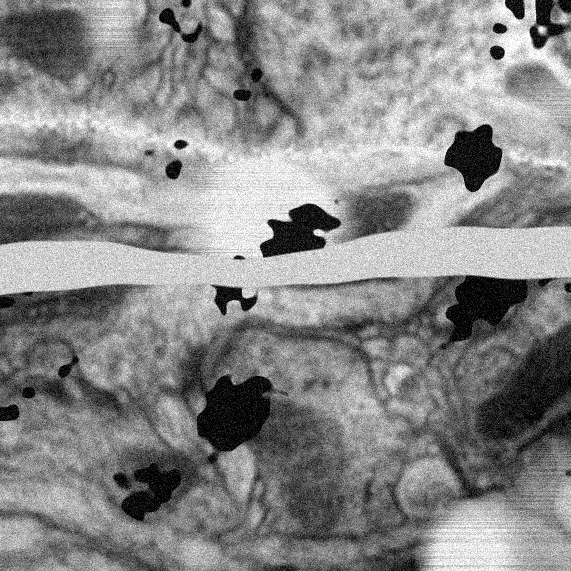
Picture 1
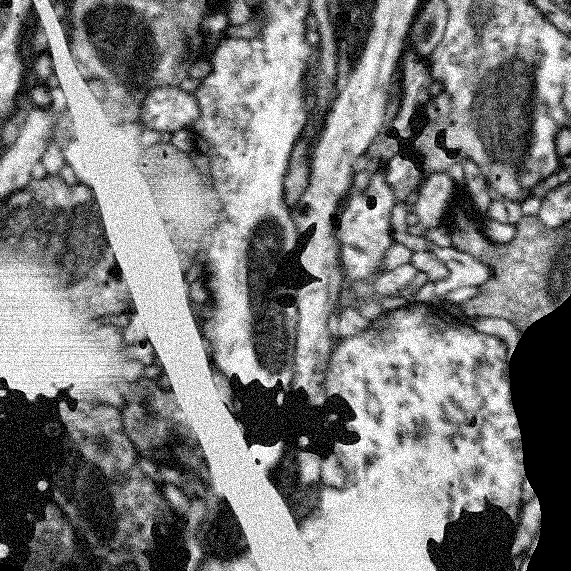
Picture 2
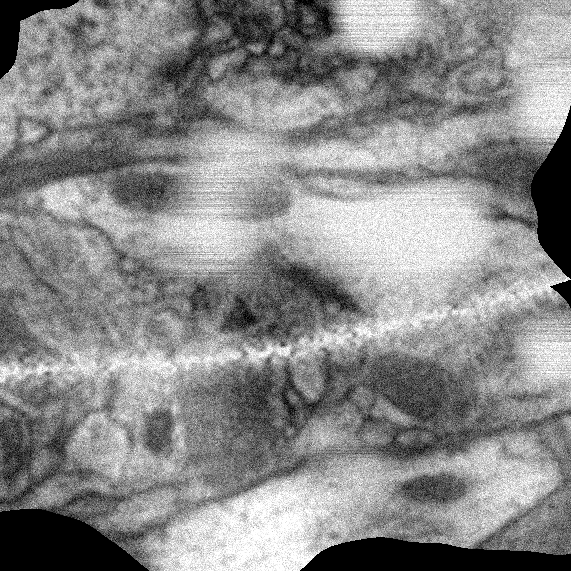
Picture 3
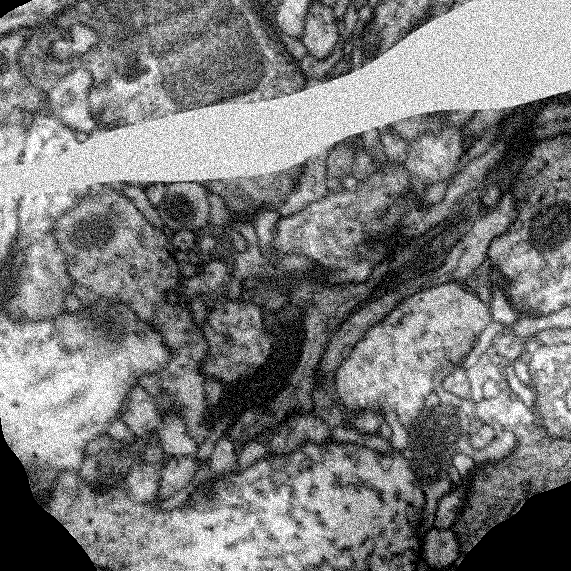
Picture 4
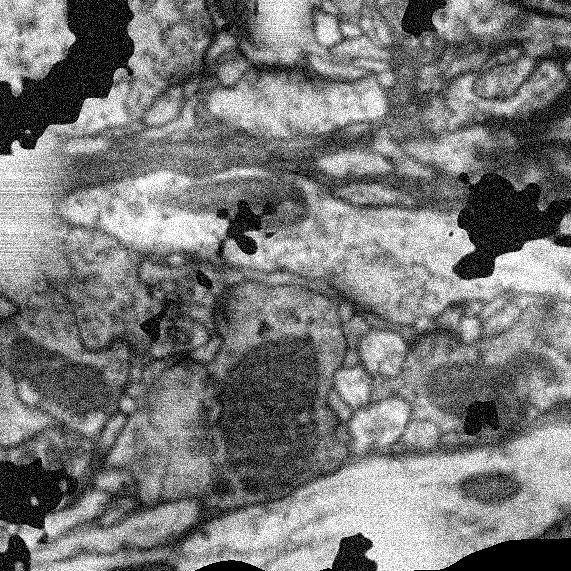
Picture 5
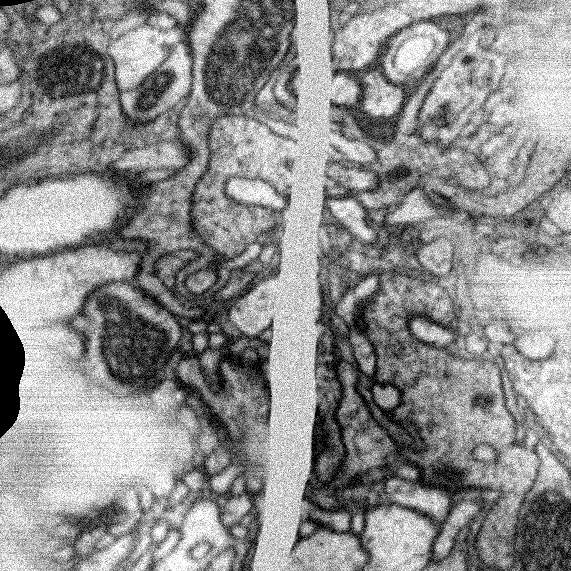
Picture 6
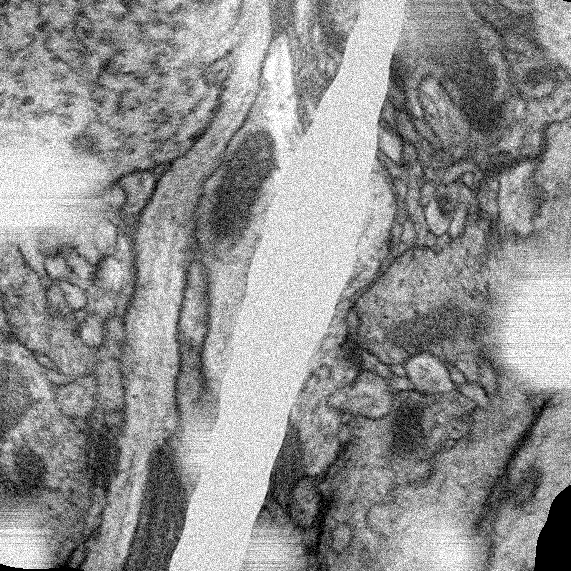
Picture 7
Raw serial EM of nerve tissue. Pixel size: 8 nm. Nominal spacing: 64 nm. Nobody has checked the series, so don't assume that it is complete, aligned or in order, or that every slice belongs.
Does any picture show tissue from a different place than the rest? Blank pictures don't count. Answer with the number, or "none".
6

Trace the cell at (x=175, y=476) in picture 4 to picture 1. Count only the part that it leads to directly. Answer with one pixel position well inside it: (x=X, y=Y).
(x=448, y=129)

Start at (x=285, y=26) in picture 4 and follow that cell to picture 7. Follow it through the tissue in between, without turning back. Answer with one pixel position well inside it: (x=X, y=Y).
(x=428, y=372)

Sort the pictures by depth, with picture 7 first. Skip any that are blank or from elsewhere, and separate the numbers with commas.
7, 1, 2, 3, 5, 4

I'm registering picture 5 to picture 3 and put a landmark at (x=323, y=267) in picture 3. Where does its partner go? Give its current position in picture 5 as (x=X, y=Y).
(x=340, y=274)

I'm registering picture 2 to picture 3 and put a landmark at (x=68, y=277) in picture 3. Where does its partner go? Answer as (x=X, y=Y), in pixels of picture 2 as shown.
(x=147, y=431)

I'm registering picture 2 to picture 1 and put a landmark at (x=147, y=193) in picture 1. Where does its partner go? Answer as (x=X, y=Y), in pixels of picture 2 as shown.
(x=347, y=155)

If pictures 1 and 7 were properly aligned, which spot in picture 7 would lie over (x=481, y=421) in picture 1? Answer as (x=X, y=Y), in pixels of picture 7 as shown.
(x=481, y=128)

